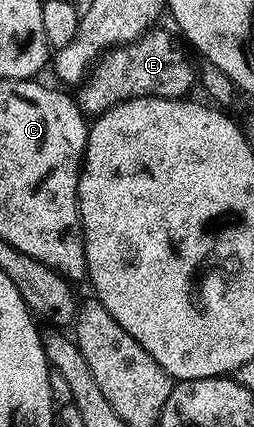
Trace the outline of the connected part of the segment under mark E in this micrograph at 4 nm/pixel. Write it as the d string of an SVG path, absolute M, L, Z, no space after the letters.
M150 30L140 40L131 44L119 44L115 48L102 52L95 63L88 69L87 75L80 81L75 92L75 99L82 112L96 118L107 109L122 104L124 100L131 98L143 98L144 96L158 96L168 100L179 100L190 95L189 87L195 84L195 68L183 53L177 49L177 44L165 32Z

